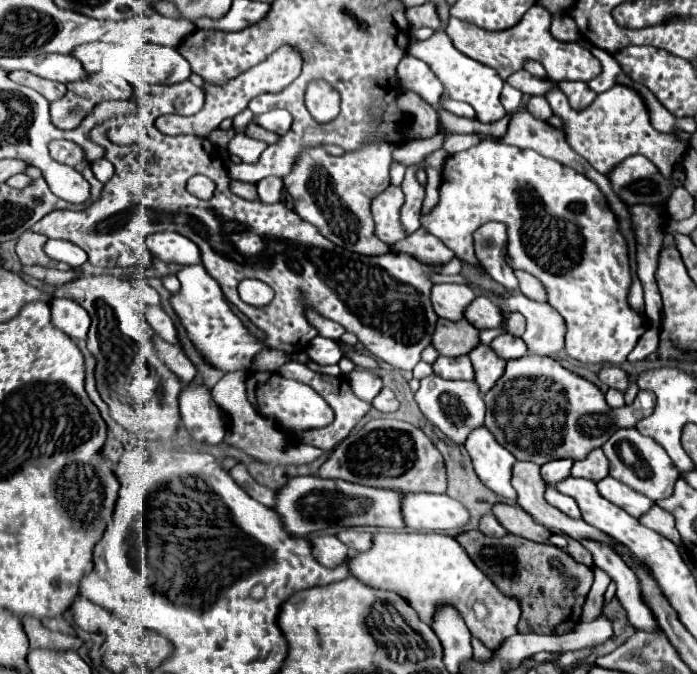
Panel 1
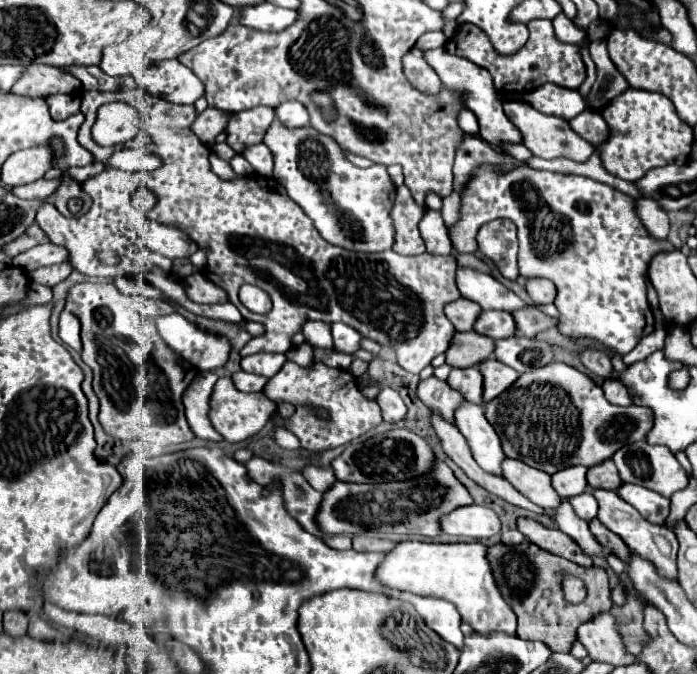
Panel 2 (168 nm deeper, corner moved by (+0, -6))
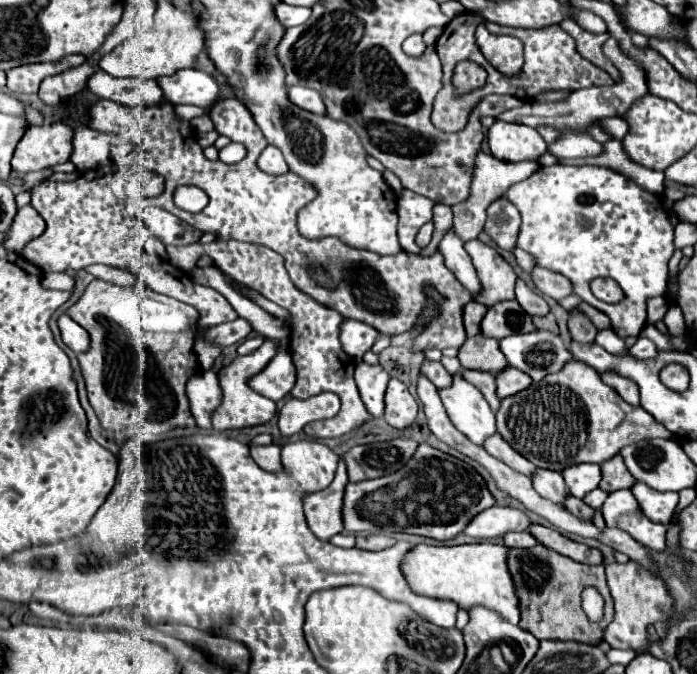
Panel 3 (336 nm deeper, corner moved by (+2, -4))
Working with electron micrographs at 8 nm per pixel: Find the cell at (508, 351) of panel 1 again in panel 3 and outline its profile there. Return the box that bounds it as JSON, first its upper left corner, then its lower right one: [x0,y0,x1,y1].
[499,330,573,382]

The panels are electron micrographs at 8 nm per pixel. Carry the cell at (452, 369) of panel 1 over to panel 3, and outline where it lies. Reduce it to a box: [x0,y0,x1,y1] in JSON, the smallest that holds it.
[463,370,501,412]

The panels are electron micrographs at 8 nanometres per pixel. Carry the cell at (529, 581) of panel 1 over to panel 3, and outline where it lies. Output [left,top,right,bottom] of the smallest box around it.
[509,544,613,644]

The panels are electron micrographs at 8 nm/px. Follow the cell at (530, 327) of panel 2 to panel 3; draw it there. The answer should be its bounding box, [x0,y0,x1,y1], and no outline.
[515,278,549,316]

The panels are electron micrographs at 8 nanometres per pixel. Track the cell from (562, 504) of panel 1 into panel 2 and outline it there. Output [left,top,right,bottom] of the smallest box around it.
[567,492,597,522]

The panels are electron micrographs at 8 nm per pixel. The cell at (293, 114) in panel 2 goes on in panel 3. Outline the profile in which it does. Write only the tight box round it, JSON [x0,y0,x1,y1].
[289,86,325,114]

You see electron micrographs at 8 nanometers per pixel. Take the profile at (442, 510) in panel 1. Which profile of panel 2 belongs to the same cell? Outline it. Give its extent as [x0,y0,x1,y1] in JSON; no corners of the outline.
[439,504,501,540]

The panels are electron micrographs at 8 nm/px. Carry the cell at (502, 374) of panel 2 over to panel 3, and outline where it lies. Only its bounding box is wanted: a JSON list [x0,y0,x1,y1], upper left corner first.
[497,368,531,398]

